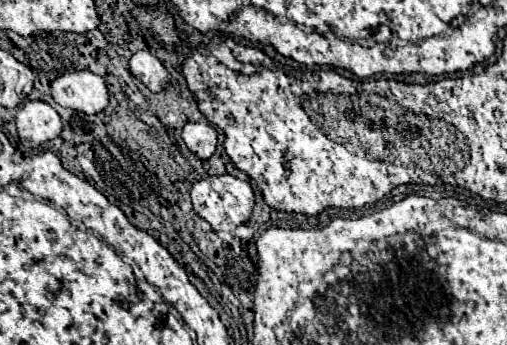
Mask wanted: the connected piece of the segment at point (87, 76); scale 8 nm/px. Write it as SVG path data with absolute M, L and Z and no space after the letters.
M74 71L58 77L52 85L52 97L58 105L78 113L96 115L108 105L108 89L104 79L92 71Z

